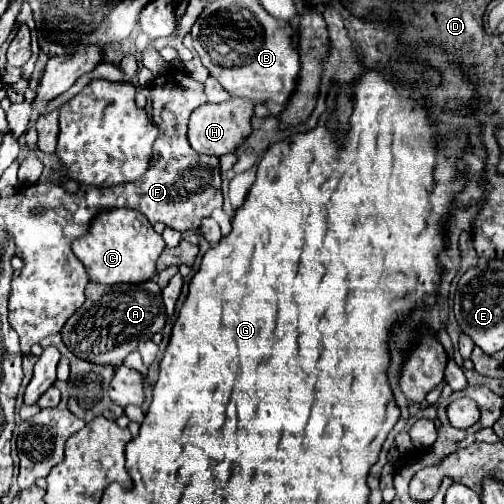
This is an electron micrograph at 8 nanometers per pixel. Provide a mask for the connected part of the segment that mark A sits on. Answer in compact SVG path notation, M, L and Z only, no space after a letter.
M154 279L140 285L102 287L88 283L84 305L66 321L62 329L64 345L80 359L88 363L104 363L120 367L124 357L136 349L140 341L150 339L152 333L162 331L166 323L166 311L162 307L162 291Z

